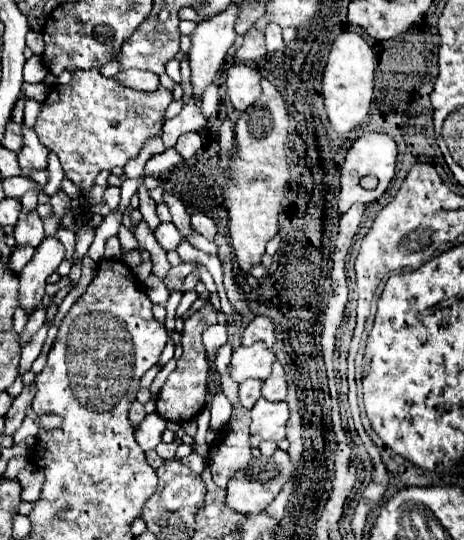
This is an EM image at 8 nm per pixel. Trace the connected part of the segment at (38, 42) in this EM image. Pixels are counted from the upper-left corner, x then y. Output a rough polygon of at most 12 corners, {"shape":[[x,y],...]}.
{"shape":[[29,32],[26,45],[36,55],[44,52],[41,32]]}

